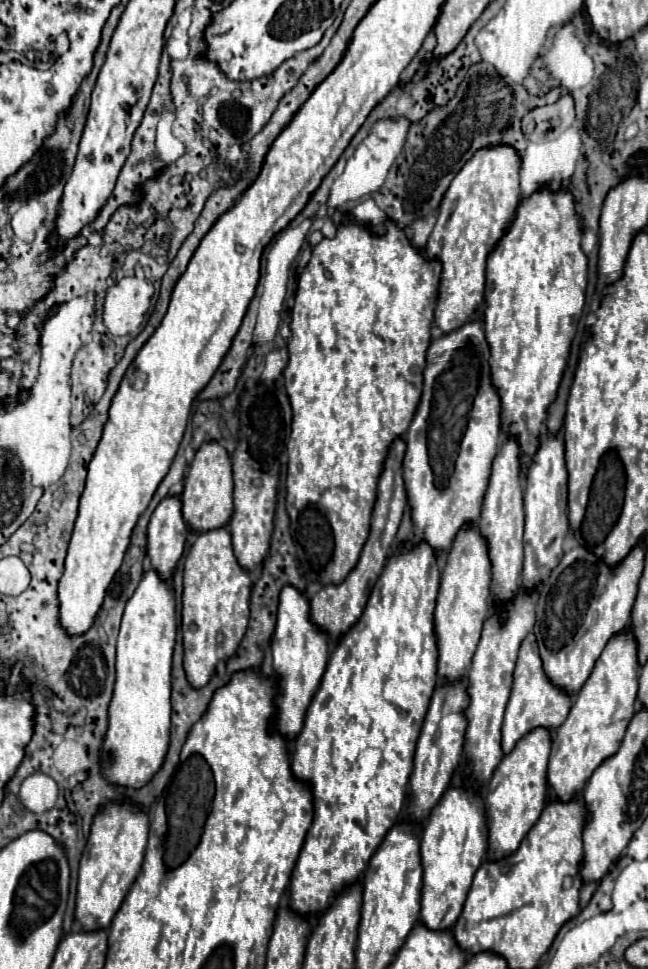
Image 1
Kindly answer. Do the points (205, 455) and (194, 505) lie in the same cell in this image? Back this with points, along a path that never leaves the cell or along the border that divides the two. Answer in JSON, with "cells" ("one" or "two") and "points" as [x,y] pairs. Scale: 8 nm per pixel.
{"cells":"one","points":[[186,499]]}

